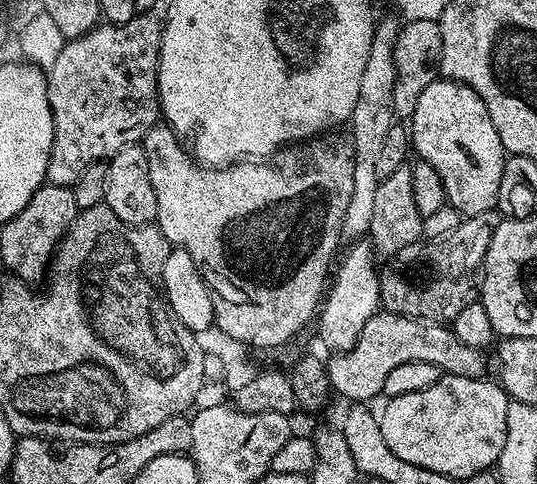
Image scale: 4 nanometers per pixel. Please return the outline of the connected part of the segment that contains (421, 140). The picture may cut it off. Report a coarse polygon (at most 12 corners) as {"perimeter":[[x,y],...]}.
{"perimeter":[[430,79],[411,148],[462,217],[497,207],[507,159],[487,106]]}

